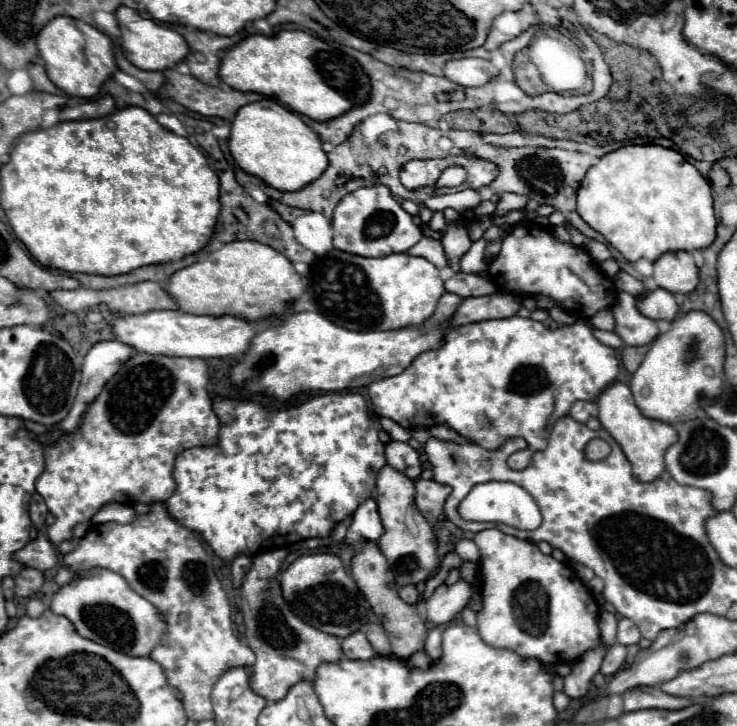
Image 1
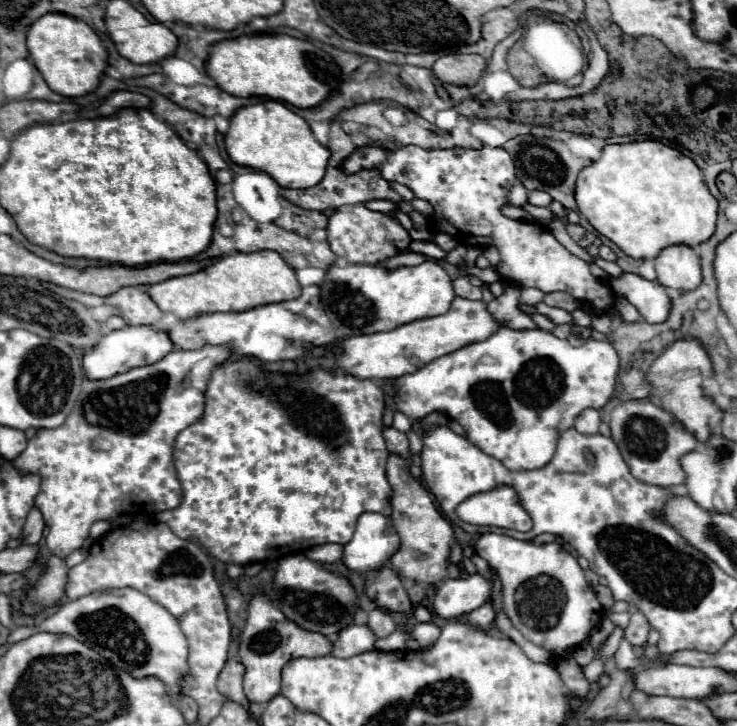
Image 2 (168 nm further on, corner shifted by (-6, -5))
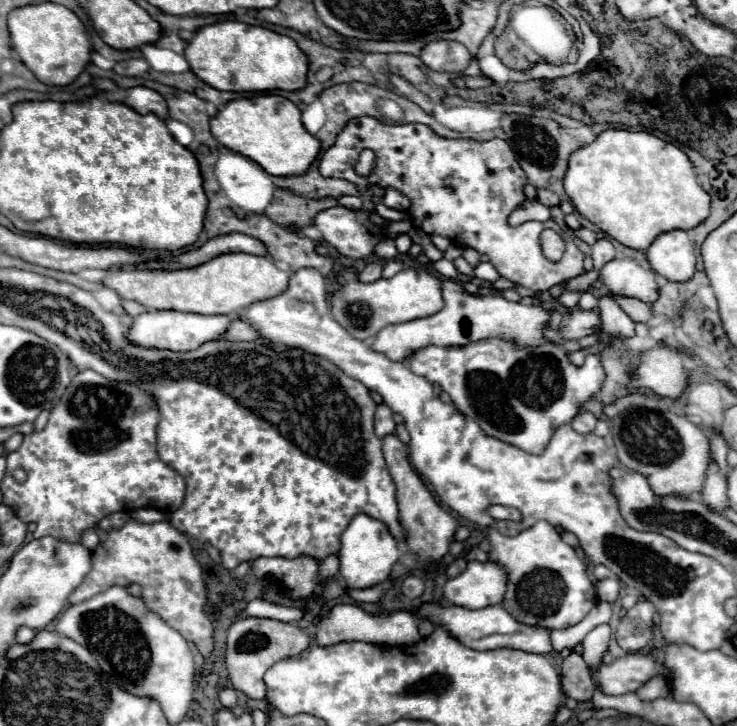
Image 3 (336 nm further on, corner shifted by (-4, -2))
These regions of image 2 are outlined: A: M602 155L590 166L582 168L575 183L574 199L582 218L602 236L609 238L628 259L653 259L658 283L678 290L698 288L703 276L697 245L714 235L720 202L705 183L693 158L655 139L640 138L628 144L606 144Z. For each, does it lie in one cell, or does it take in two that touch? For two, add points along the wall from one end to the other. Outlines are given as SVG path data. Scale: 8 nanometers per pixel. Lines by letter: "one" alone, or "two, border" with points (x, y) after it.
A: two, border (695, 248), (685, 243), (672, 243), (666, 245), (653, 259)

